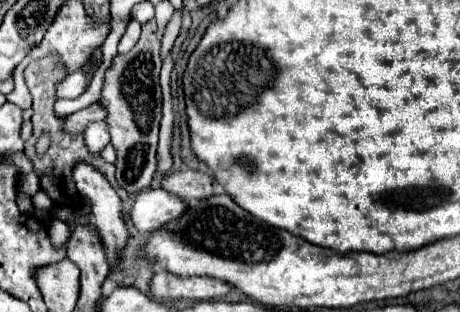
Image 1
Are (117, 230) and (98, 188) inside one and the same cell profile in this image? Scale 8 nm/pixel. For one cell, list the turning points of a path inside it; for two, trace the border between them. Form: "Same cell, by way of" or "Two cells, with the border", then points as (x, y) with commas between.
Same cell, by way of (107, 209)

